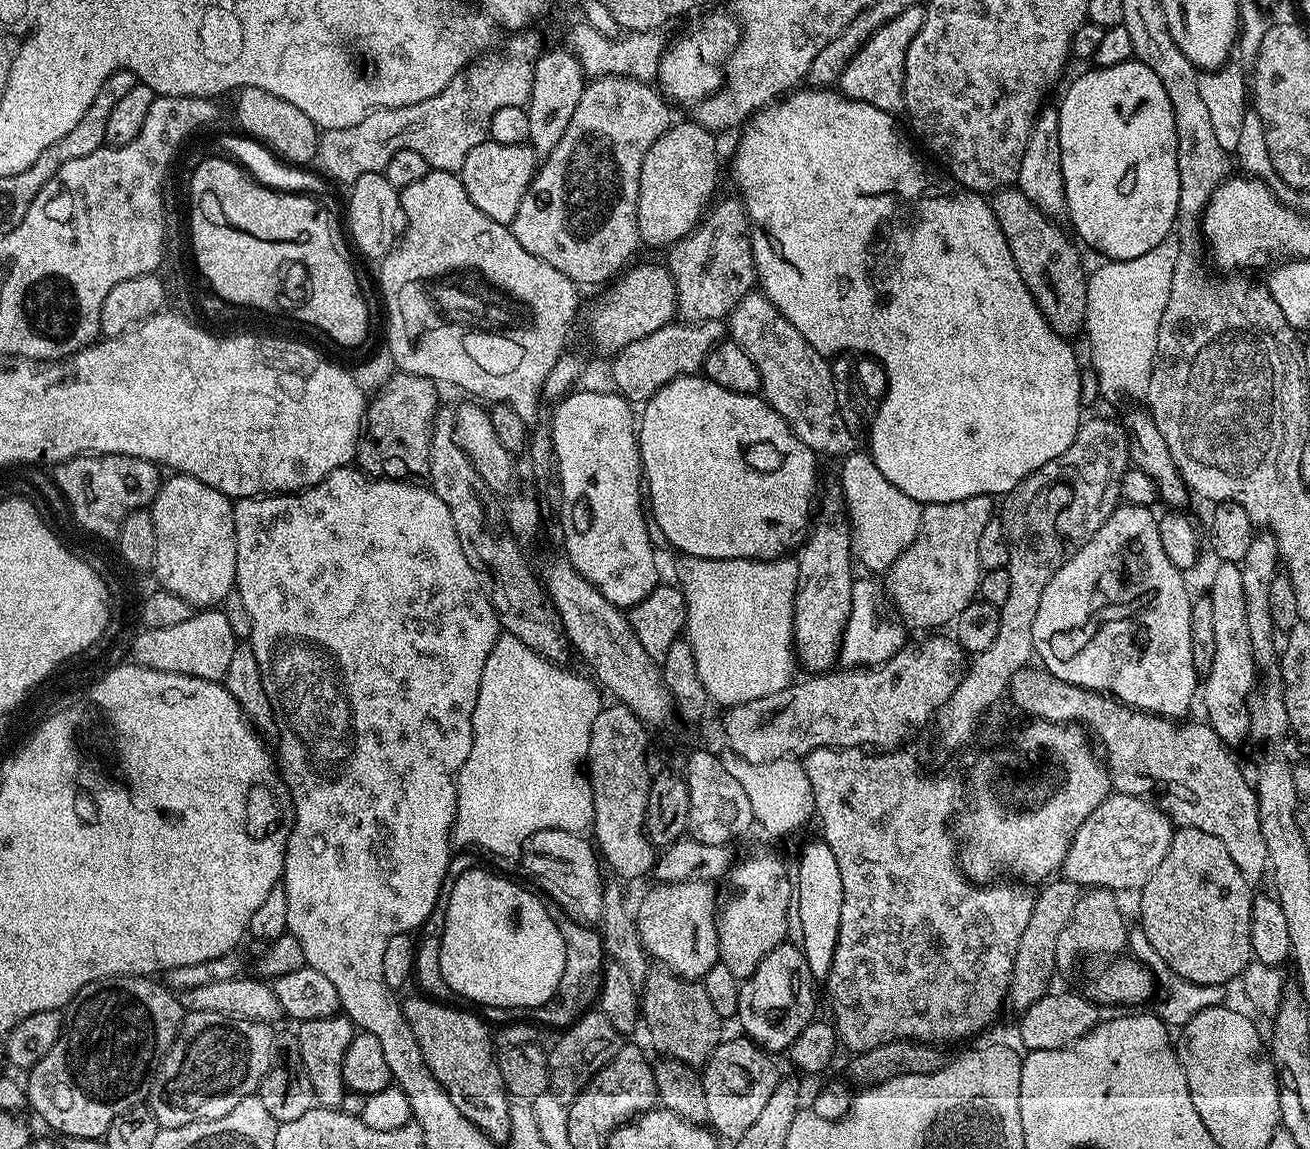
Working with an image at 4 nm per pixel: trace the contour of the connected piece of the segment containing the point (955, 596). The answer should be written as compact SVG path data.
M975 496L958 502L945 504L925 504L920 514L920 529L914 542L899 556L886 573L886 596L894 600L905 621L918 628L940 630L943 624L950 625L966 610L969 603L977 599L980 591L982 569L978 562L978 541L982 530L986 530L989 520L993 519L991 512L994 504L991 496Z

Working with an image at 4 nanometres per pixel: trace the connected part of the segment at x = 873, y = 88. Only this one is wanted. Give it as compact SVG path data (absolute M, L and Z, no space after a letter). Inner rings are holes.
M923 3L910 6L910 10L902 10L898 18L890 18L886 26L882 26L866 41L862 47L848 60L848 65L838 81L838 88L849 100L866 102L870 106L878 106L878 110L899 113L904 107L904 67L906 66L906 50L910 50L910 42L914 42L914 34L922 30L924 21Z

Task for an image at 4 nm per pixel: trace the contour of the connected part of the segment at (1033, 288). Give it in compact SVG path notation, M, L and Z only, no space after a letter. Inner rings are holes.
M1009 186L999 188L997 192L991 193L990 203L994 218L998 218L998 226L1002 226L1002 234L1006 238L1006 246L1010 246L1010 254L1014 258L1014 266L1018 266L1018 274L1022 274L1022 282L1026 282L1026 290L1034 298L1036 305L1042 310L1046 322L1062 337L1073 338L1081 335L1086 318L1086 286L1088 276L1084 264L1080 261L1081 249L1074 243L1073 237L1067 231L1059 228L1057 221L1051 216L1042 214L1026 194L1022 194L1019 188Z

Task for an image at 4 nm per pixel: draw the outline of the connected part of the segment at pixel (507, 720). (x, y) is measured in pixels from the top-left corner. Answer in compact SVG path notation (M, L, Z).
M502 634L494 642L482 670L482 686L478 686L470 758L456 775L455 843L477 844L496 856L519 857L526 838L538 830L553 828L584 834L593 827L594 802L586 761L590 730L602 707L602 692L587 675L575 676L568 670L513 636Z

